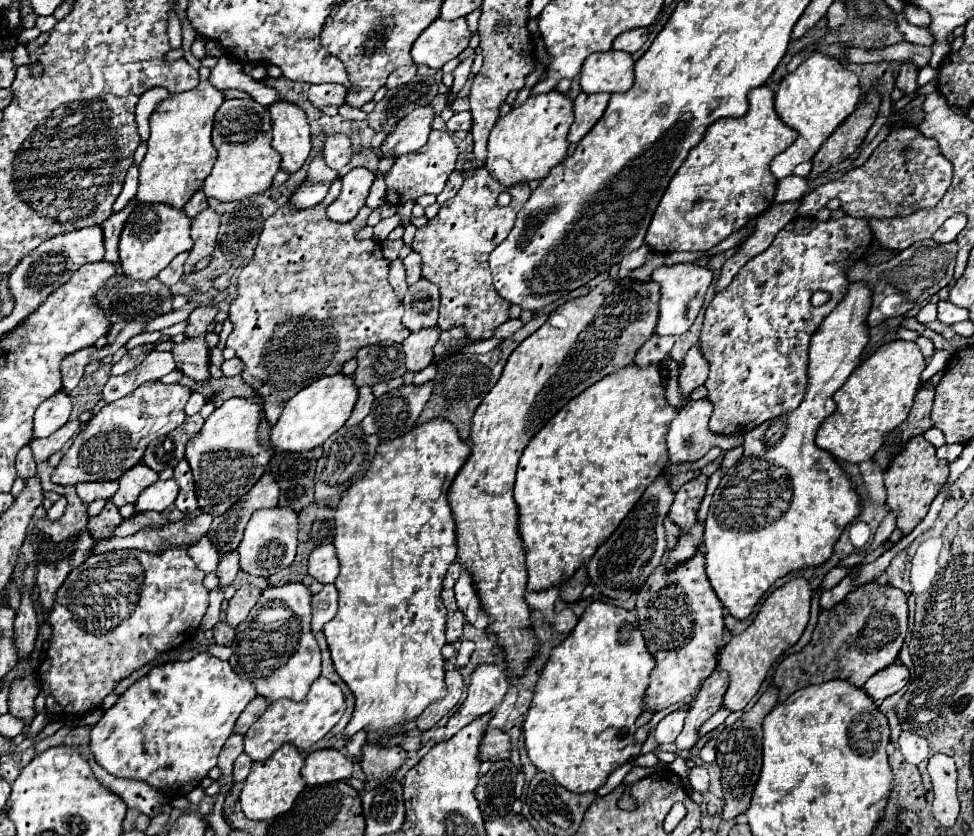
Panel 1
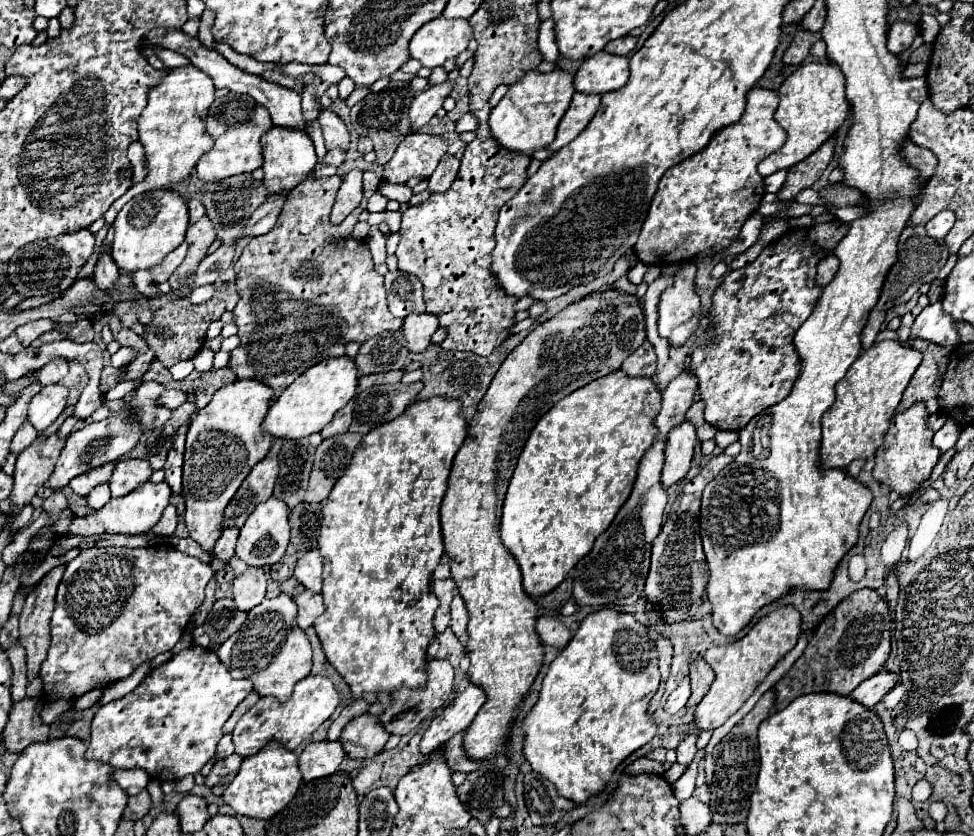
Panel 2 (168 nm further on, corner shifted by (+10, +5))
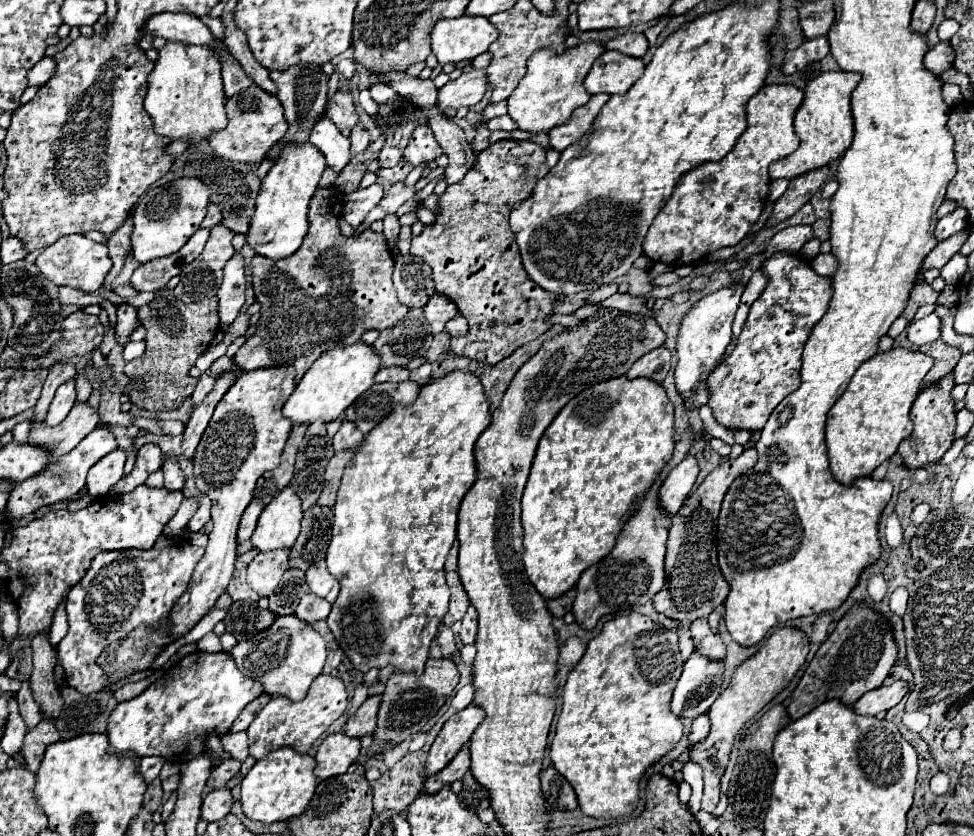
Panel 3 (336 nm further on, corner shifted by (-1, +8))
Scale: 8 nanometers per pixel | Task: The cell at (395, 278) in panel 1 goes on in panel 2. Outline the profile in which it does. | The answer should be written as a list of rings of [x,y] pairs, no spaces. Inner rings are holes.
[[[372,227],[370,233],[368,233],[366,243],[368,243],[368,249],[370,249],[370,253],[372,253],[376,271],[378,271],[380,275],[386,275],[386,273],[388,273],[388,269],[386,269],[386,237],[384,237],[378,229]]]

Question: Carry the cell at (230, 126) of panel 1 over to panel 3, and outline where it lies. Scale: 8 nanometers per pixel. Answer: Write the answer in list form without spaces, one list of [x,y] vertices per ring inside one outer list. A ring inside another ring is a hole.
[[[255,84],[243,92],[237,92],[233,98],[229,98],[225,102],[225,110],[227,110],[227,120],[229,120],[227,128],[219,132],[211,132],[209,136],[209,144],[219,158],[259,164],[265,158],[265,154],[287,132],[287,122],[283,118],[283,106],[279,104],[277,96],[267,94]]]

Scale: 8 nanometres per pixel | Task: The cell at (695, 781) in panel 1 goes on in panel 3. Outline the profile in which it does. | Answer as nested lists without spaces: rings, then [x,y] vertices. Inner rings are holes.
[[[701,714],[693,720],[693,726],[691,726],[691,732],[689,732],[689,740],[691,744],[697,744],[699,740],[703,740],[705,736],[709,734],[709,716],[707,714]]]

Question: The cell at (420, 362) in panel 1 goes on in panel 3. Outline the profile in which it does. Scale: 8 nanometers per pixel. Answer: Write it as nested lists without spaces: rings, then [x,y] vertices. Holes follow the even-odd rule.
[[[435,292],[429,298],[429,302],[427,302],[427,306],[423,310],[425,310],[427,322],[433,328],[433,334],[439,334],[445,328],[445,324],[459,312],[457,306],[447,296],[441,296],[439,292]]]

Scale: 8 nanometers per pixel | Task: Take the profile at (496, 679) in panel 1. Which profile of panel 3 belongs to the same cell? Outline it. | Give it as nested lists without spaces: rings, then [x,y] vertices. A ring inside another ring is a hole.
[[[469,704],[465,710],[451,716],[429,750],[423,776],[433,776],[441,772],[455,758],[455,754],[467,744],[467,740],[481,722],[483,722],[483,710],[477,708],[475,704]]]

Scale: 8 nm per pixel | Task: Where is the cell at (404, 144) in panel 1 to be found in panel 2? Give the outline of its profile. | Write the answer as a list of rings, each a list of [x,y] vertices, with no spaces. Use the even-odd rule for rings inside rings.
[[[448,83],[432,85],[412,101],[412,105],[410,105],[410,133],[420,131],[420,127],[424,127],[436,115],[436,111],[442,107],[442,101],[448,97],[450,89],[452,87]]]

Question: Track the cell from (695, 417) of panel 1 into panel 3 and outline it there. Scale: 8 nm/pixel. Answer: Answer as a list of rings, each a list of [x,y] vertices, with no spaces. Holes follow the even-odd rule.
[[[687,456],[667,474],[667,478],[659,488],[659,506],[663,508],[665,516],[671,518],[681,510],[685,498],[689,496],[697,480],[697,474],[699,474],[699,466],[693,456]]]

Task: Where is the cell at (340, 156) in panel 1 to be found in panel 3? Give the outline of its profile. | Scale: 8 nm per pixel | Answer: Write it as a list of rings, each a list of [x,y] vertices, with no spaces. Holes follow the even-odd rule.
[[[339,88],[335,92],[335,96],[331,98],[331,102],[327,104],[325,116],[339,128],[339,132],[343,136],[349,136],[353,126],[359,120],[355,104],[353,104],[353,98],[351,98],[351,92],[345,90],[345,88]]]

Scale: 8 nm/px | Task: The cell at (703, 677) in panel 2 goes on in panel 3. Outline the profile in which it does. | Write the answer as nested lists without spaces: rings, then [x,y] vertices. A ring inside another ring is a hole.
[[[699,618],[691,624],[691,634],[695,642],[695,650],[703,652],[705,656],[711,656],[715,660],[725,658],[725,644],[719,636],[719,632],[713,632],[707,618]]]

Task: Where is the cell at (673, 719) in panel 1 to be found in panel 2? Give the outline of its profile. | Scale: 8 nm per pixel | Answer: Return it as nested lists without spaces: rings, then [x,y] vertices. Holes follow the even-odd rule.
[[[684,679],[674,691],[672,691],[672,695],[668,697],[668,701],[666,701],[666,705],[664,705],[664,711],[666,713],[678,713],[684,705],[686,705],[686,701],[688,701],[688,697],[690,697],[690,679]]]

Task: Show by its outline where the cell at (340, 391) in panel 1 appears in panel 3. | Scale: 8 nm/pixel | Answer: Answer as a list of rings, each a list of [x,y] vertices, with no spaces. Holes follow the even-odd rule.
[[[355,342],[349,346],[341,346],[341,348],[323,352],[323,356],[319,356],[319,360],[315,360],[315,364],[301,378],[293,396],[285,402],[285,406],[283,406],[285,418],[289,418],[293,424],[299,424],[299,422],[311,424],[315,420],[331,422],[331,420],[339,418],[345,412],[345,408],[349,404],[353,404],[353,400],[359,394],[363,394],[365,390],[369,390],[375,384],[375,374],[381,368],[379,362],[381,360],[375,354],[373,346],[369,346],[365,342]]]

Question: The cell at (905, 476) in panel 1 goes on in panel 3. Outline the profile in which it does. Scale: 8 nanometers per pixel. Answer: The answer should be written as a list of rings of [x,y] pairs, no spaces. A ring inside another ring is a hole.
[[[951,372],[939,382],[923,388],[923,392],[917,396],[911,408],[911,420],[915,424],[913,434],[905,438],[899,446],[899,454],[903,456],[903,462],[909,470],[929,468],[931,464],[939,462],[941,456],[951,448],[953,438],[955,438],[955,402],[951,398],[953,386],[955,386],[955,376]]]

